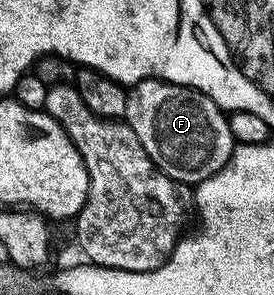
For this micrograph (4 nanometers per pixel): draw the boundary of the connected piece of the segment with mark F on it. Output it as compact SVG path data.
M145 79L129 88L124 121L132 133L136 133L140 145L144 145L144 153L148 153L155 167L179 185L197 185L221 173L236 146L227 112L216 106L204 93L193 91L191 87L167 83L165 79Z

